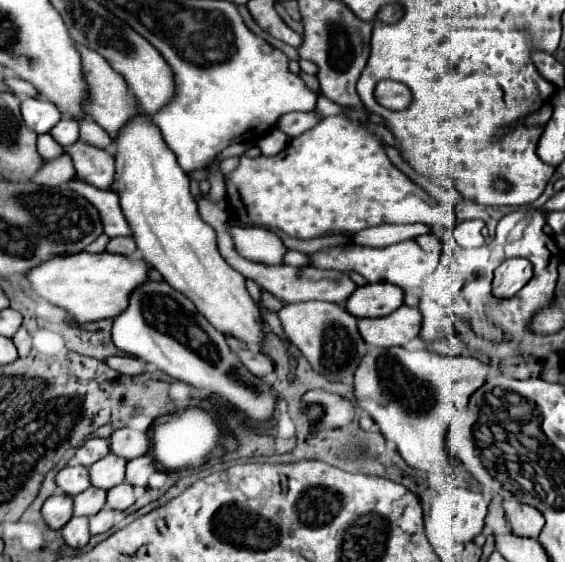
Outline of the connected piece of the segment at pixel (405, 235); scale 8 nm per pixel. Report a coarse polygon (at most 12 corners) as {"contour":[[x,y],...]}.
{"contour":[[383,224],[357,232],[361,246],[389,246],[427,234],[425,224]]}

